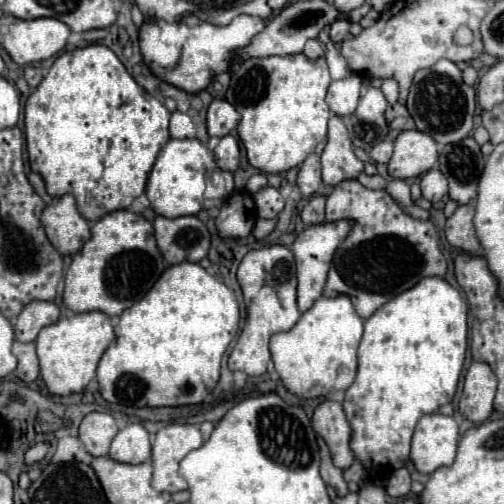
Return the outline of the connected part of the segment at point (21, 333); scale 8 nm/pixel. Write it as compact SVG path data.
M33 300L29 302L15 322L15 338L19 342L33 342L41 328L57 322L59 308L53 302Z

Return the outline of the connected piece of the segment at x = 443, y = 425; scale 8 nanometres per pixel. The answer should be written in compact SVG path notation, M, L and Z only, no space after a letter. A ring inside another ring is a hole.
M425 414L411 440L411 462L423 474L431 474L441 466L449 466L455 460L459 442L459 426L453 416Z

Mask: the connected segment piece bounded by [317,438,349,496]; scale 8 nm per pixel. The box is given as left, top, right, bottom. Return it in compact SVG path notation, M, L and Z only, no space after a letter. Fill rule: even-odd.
M321 438L317 442L319 442L319 452L321 452L321 478L325 480L325 484L331 484L339 496L345 496L349 490L347 490L347 482L343 480L343 472L337 466L333 466L327 444Z

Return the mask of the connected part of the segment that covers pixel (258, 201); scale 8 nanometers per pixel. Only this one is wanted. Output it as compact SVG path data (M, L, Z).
M269 186L253 194L253 200L257 206L257 216L261 218L277 218L277 214L285 206L285 200L281 198L279 190Z

